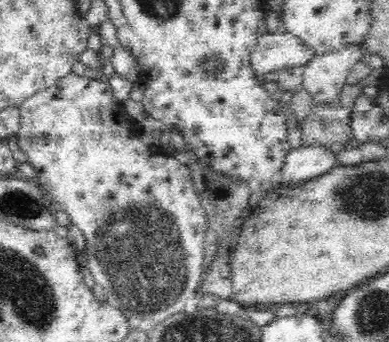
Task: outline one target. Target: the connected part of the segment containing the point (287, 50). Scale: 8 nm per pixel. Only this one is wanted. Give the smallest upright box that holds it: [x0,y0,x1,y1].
[251,31,316,75]

